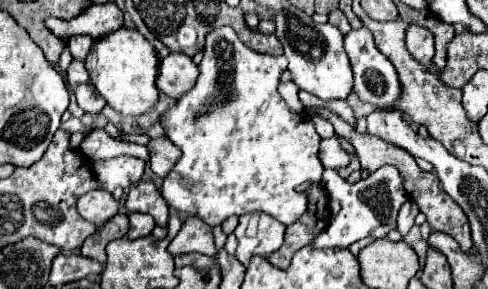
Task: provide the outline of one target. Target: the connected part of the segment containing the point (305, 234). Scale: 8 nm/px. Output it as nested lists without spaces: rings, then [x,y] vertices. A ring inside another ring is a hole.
[[[305,183],[297,189],[299,193],[307,195],[307,211],[295,221],[295,225],[289,225],[285,229],[285,241],[283,245],[267,257],[267,261],[277,269],[287,269],[291,263],[291,257],[305,245],[311,245],[313,239],[331,223],[331,209],[329,209],[329,197],[321,183]]]

